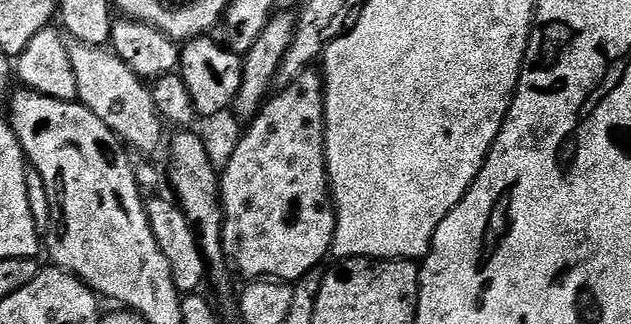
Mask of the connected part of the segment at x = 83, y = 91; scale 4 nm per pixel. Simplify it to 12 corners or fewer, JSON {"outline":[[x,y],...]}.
{"outline":[[67,36],[78,101],[131,150],[162,145],[151,86],[113,48]]}

